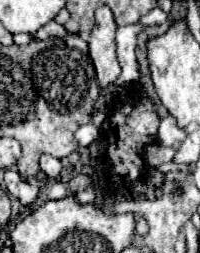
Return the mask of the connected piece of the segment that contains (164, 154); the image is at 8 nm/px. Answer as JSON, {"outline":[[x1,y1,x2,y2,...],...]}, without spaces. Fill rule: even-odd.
{"outline":[[151,143,145,147,145,161,149,165,161,165,167,161,173,161,173,155,180,147,181,143,177,143,175,147,163,147,159,143]]}

